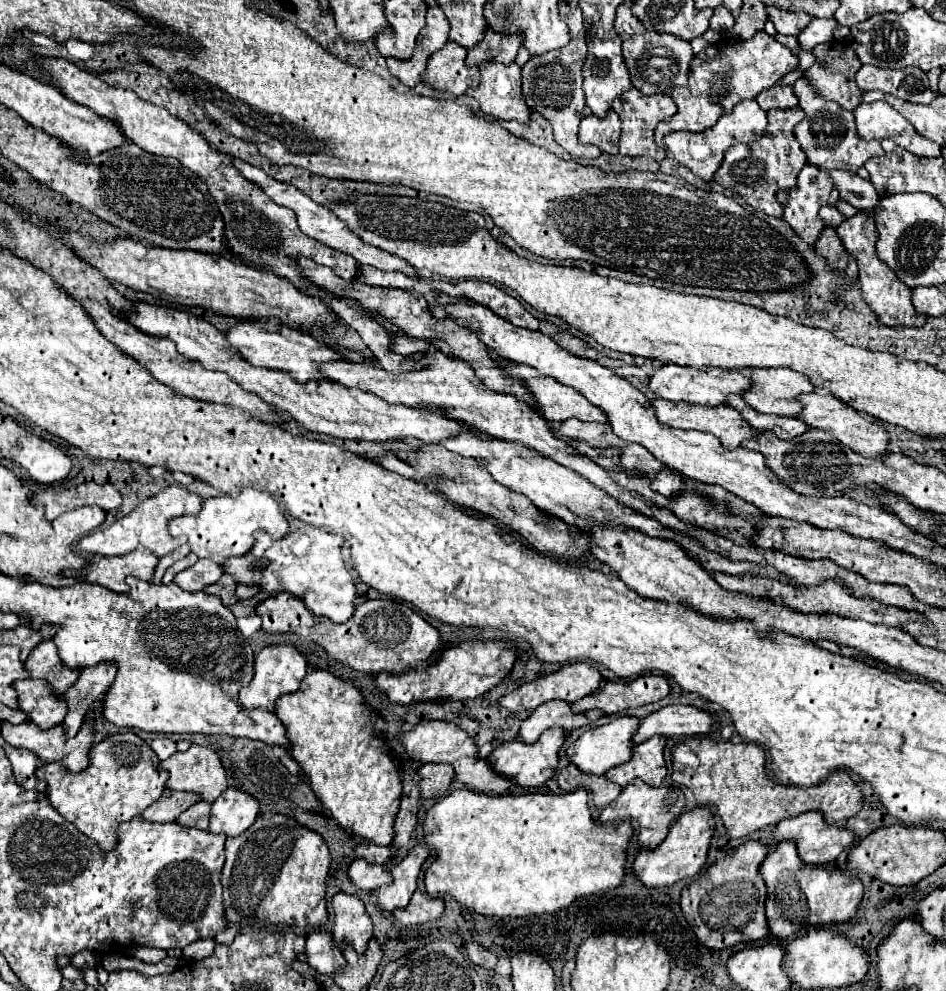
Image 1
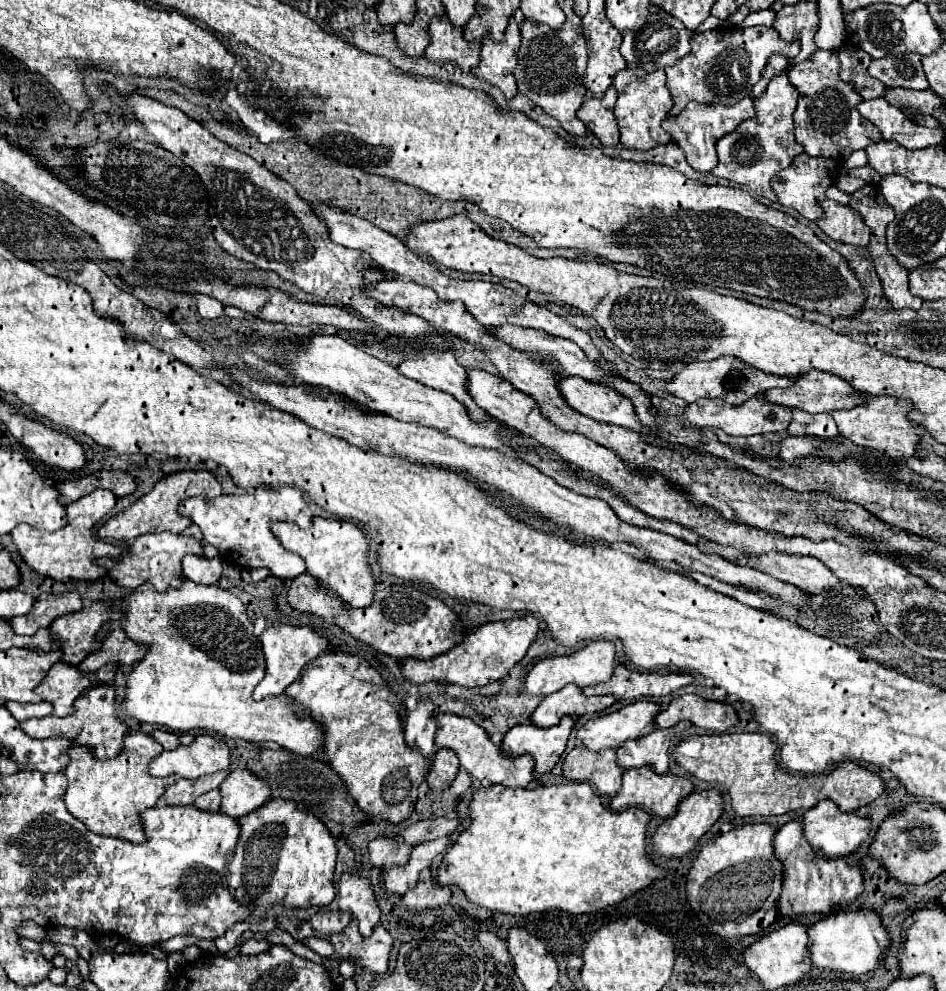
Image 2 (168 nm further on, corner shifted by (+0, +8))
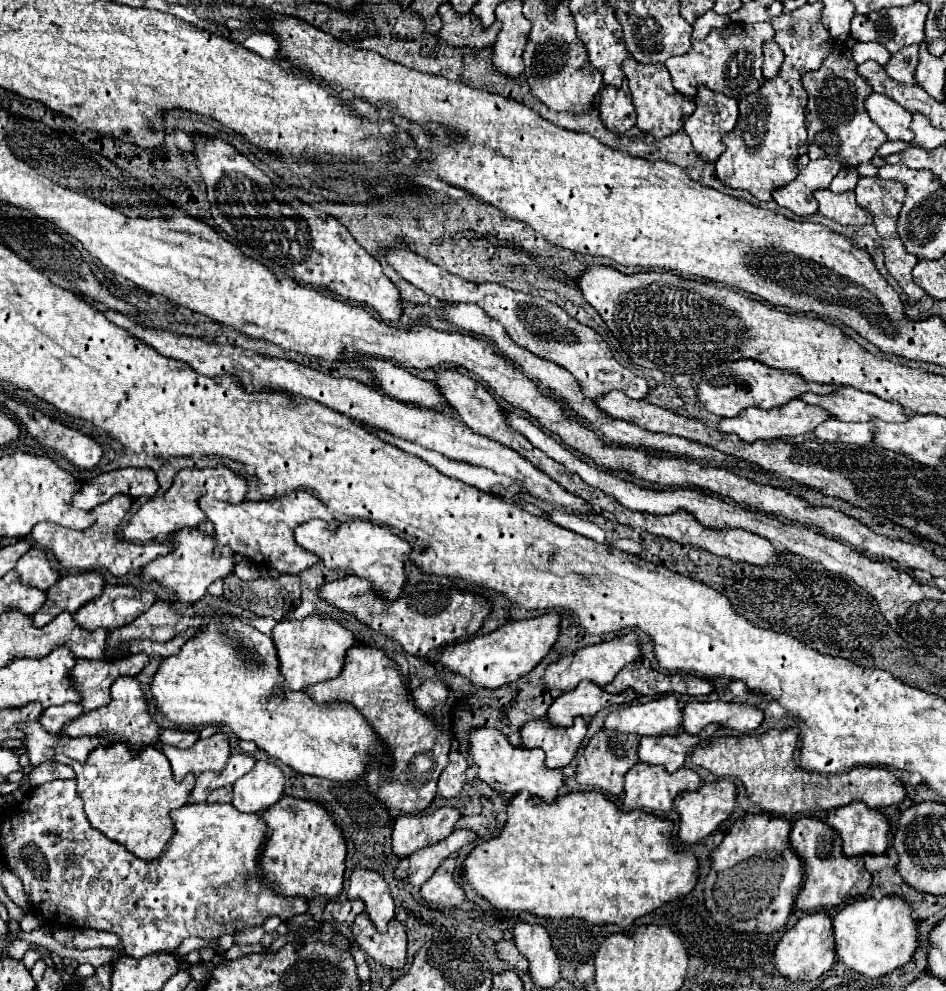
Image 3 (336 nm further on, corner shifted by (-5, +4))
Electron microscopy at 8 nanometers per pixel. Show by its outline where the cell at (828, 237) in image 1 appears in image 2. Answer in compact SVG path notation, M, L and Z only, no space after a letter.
M828 198L822 200L820 206L824 210L824 218L820 218L816 224L822 228L824 234L828 234L836 242L866 248L870 238L870 228L850 206L840 206Z

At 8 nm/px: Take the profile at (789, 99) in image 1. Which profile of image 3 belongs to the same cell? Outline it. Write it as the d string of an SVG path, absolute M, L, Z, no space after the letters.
M769 40L767 44L763 44L763 56L765 56L765 62L763 62L763 76L765 78L773 78L777 76L781 64L783 64L783 50L779 48L779 44L775 44L773 40Z

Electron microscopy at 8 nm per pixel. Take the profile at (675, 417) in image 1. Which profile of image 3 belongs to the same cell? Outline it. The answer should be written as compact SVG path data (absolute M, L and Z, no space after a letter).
M791 400L785 406L779 408L771 408L771 410L761 410L761 408L747 408L745 412L741 412L741 416L737 418L723 418L717 428L727 432L727 434L737 434L743 442L755 442L755 440L777 440L777 436L783 438L793 438L797 434L805 434L805 432L813 432L821 422L833 418L831 414L827 414L823 408L819 406L811 406L805 404L803 400Z

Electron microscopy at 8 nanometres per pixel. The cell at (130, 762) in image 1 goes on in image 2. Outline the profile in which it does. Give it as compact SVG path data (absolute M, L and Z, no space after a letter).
M124 736L124 748L116 758L96 760L86 748L72 746L66 754L70 758L64 774L68 778L68 788L64 794L64 804L70 814L86 824L88 830L100 836L112 836L128 842L144 842L144 830L140 826L138 814L152 808L156 800L164 794L168 778L154 778L148 774L148 762L158 756L162 746L156 744L152 736Z

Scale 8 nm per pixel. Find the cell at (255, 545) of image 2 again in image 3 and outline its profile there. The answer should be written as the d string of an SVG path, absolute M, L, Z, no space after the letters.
M211 490L199 500L201 510L215 526L215 540L219 546L231 546L237 554L247 556L249 560L259 562L263 568L273 568L277 572L299 574L313 566L319 558L313 552L307 552L295 542L293 530L295 526L309 522L313 518L333 520L329 508L309 492L293 492L283 496L283 508L273 502L243 502L243 504L227 504L217 498L217 492Z

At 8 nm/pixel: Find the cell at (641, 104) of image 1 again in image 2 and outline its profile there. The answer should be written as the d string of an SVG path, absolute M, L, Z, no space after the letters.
M626 68L618 72L614 78L614 88L618 92L618 100L614 106L614 116L620 128L620 142L624 148L638 148L650 150L654 146L670 142L670 136L662 130L662 120L666 118L668 110L672 108L672 98L666 88L666 74L662 68L656 72L644 72L642 68Z

